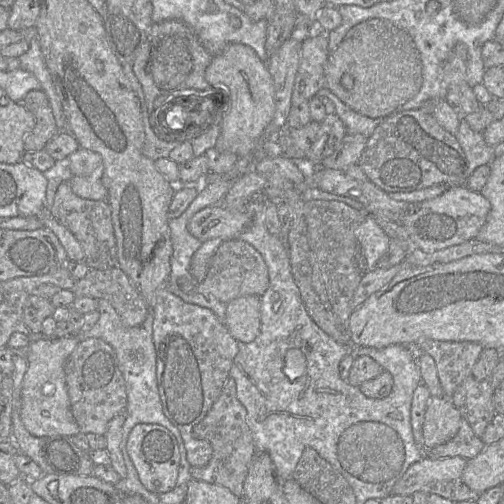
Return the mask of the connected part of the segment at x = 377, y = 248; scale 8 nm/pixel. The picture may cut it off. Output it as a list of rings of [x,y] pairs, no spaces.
[[[368,216],[357,227],[355,237],[358,252],[364,256],[367,270],[376,268],[378,261],[388,249],[390,238],[372,216]]]

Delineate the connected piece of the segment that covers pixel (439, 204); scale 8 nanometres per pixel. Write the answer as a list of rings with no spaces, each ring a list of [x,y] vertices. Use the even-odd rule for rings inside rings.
[[[464,186],[448,187],[440,196],[420,203],[411,203],[401,219],[401,226],[407,231],[418,248],[432,253],[475,239],[486,222],[490,212],[490,202],[480,193]]]

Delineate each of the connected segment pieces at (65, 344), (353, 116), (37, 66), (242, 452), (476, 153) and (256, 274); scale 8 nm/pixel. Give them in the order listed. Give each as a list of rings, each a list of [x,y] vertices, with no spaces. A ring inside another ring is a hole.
[[[65,336],[53,339],[40,338],[31,341],[28,346],[28,369],[21,389],[20,415],[26,430],[35,437],[72,437],[81,433],[70,408],[65,377],[66,361],[78,343],[77,337]]]
[[[327,87],[321,88],[315,95],[317,98],[323,96],[326,96],[334,104],[335,114],[341,119],[346,133],[349,135],[362,134],[369,138],[378,125],[386,119],[386,117],[370,118],[353,111]]]
[[[33,38],[29,40],[28,50],[18,57],[20,68],[31,72],[42,86],[42,90],[47,95],[56,126],[61,130],[66,130],[66,118],[63,113],[61,101],[57,95],[52,75],[46,65],[44,56],[41,51],[39,40]]]
[[[232,378],[225,382],[221,394],[206,416],[194,427],[200,438],[208,441],[213,453],[210,461],[203,467],[190,468],[193,479],[218,484],[227,488],[238,498],[243,497],[243,486],[256,449],[250,429],[246,422],[246,409],[237,399],[236,384]]]
[[[464,117],[460,119],[459,129],[455,137],[467,159],[468,177],[470,177],[478,167],[490,165],[494,158],[494,147],[485,142],[483,132],[472,130]]]
[[[241,239],[223,240],[212,256],[205,279],[196,290],[205,296],[213,296],[224,304],[242,297],[261,297],[269,286],[268,268],[260,253]]]

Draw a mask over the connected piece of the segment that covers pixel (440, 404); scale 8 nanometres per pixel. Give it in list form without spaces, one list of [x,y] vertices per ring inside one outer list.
[[[431,396],[422,427],[425,450],[451,440],[458,433],[461,419],[451,399]]]

